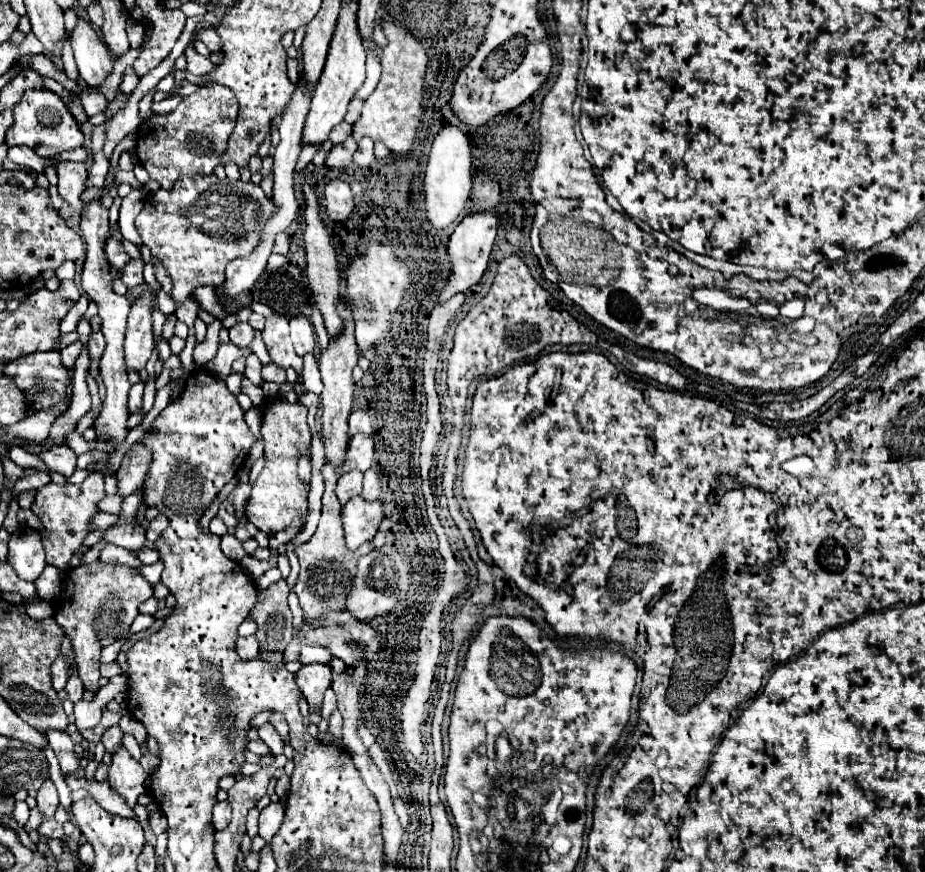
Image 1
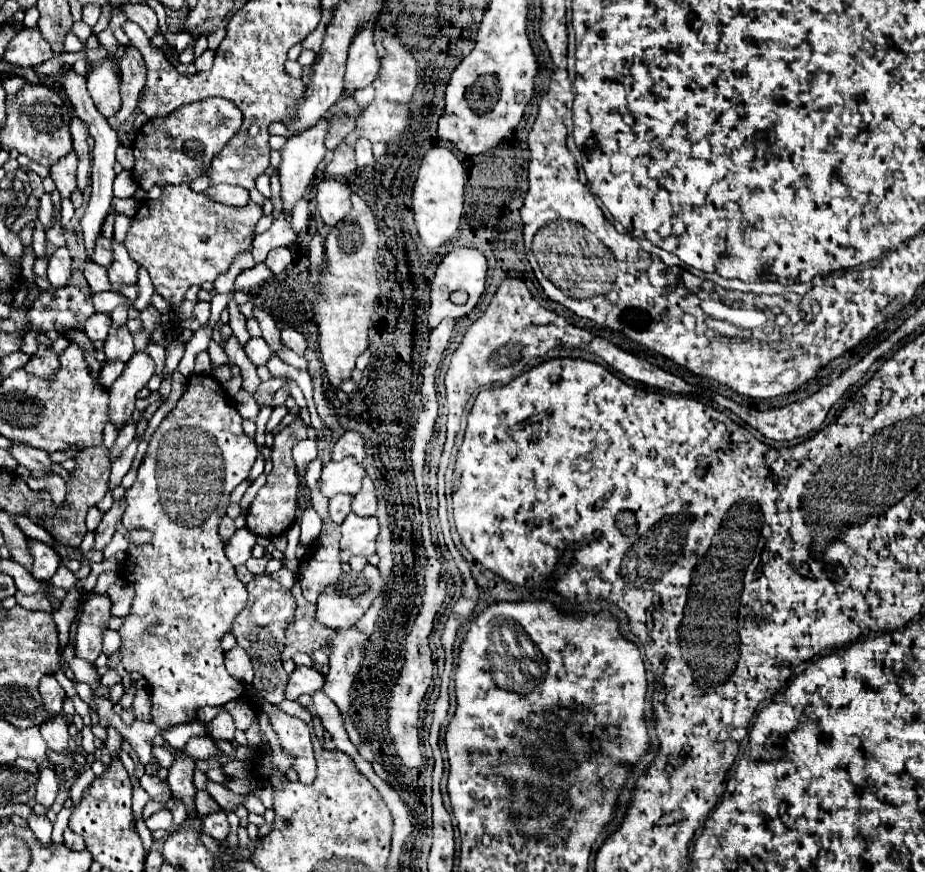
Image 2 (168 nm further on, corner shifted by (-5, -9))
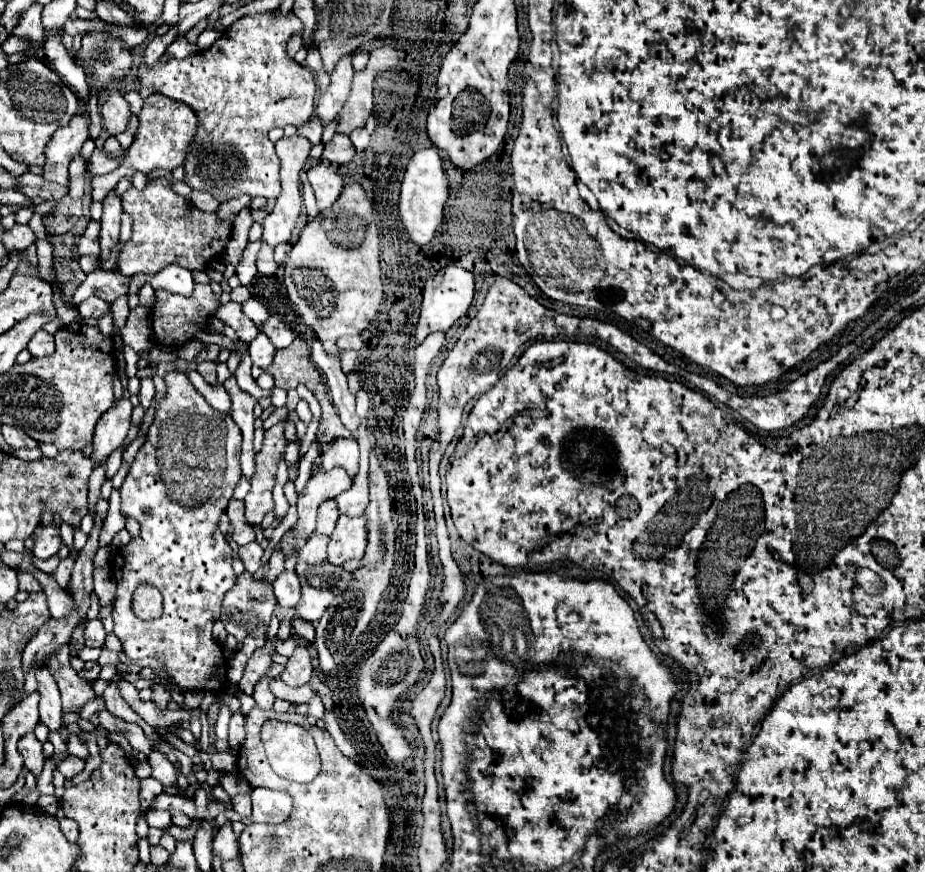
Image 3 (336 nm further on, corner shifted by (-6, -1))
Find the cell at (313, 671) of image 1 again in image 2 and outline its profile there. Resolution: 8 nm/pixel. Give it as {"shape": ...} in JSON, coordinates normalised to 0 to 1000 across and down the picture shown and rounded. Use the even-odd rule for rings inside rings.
{"shape":[[[319,765],[317,774],[312,779],[312,786],[308,790],[308,799],[310,802],[321,802],[328,795],[336,797],[341,792],[347,792],[349,779],[351,779],[351,774],[341,765]]]}

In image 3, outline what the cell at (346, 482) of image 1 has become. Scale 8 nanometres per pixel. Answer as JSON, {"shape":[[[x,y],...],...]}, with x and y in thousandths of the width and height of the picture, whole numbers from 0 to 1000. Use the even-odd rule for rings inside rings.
{"shape":[[[350,575],[344,584],[344,602],[342,602],[342,609],[344,611],[350,611],[350,614],[357,614],[361,609],[361,602],[363,602],[363,595],[365,595],[365,584],[363,584],[363,575]]]}

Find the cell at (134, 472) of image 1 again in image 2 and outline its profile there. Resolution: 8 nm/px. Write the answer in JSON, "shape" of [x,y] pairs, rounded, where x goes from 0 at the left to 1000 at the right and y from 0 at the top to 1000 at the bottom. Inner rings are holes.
{"shape":[[[129,572],[122,577],[122,581],[111,591],[105,609],[103,609],[103,627],[101,630],[114,630],[116,623],[120,620],[124,607],[126,607],[126,600],[131,597],[133,593],[133,586],[137,581],[137,572]]]}

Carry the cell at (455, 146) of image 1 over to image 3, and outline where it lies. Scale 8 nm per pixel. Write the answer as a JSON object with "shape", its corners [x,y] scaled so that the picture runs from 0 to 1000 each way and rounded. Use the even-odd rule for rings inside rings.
{"shape":[[[471,169],[454,171],[445,178],[443,187],[439,189],[437,205],[432,210],[432,228],[430,228],[430,244],[441,265],[443,274],[450,281],[463,281],[469,272],[474,258],[478,256],[478,240],[484,228],[484,208],[478,194],[478,180]]]}

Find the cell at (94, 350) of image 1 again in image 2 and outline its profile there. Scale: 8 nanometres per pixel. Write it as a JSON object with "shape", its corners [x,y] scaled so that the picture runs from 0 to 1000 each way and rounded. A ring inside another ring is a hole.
{"shape":[[[103,359],[98,366],[92,370],[92,382],[98,391],[114,391],[118,382],[118,361],[116,359]]]}

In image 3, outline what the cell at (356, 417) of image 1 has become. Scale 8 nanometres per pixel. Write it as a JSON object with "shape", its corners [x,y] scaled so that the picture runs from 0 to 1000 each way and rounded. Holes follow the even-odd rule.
{"shape":[[[376,501],[376,503],[363,503],[359,513],[348,519],[348,536],[359,538],[359,536],[372,536],[378,545],[378,549],[385,547],[387,542],[387,508]]]}

